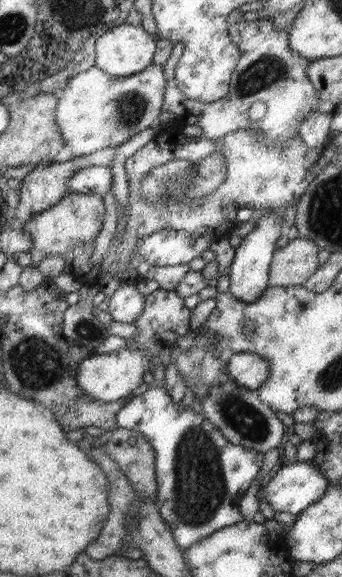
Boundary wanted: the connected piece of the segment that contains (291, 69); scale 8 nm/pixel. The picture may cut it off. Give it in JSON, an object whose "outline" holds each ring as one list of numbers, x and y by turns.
{"outline":[[253,17,244,18,227,27,230,39,240,50,240,61,231,77,228,96,213,103,198,102,184,96,178,90,175,67,183,55,185,45,178,42,170,58,162,66,166,76,163,108,167,116,177,121,179,117,186,125,202,129,202,137,210,141,222,141,228,133,253,133,254,137,268,146,285,146,286,141,298,137,296,127,311,111,320,111,320,100,312,81,306,78,308,65,313,61,300,58,288,47,289,30,274,30,272,20]]}

